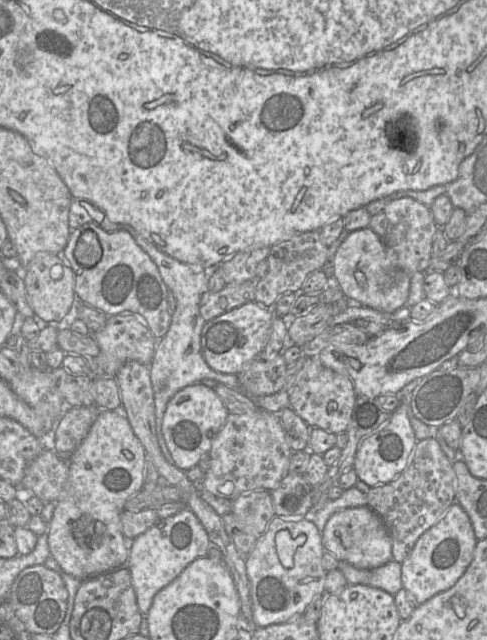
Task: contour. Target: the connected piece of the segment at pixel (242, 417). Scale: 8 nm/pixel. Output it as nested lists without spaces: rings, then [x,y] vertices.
[[[257,410],[246,414],[229,413],[208,453],[211,466],[205,472],[199,487],[217,497],[233,501],[240,495],[253,491],[272,492],[288,473],[292,450],[286,441],[278,415]]]

